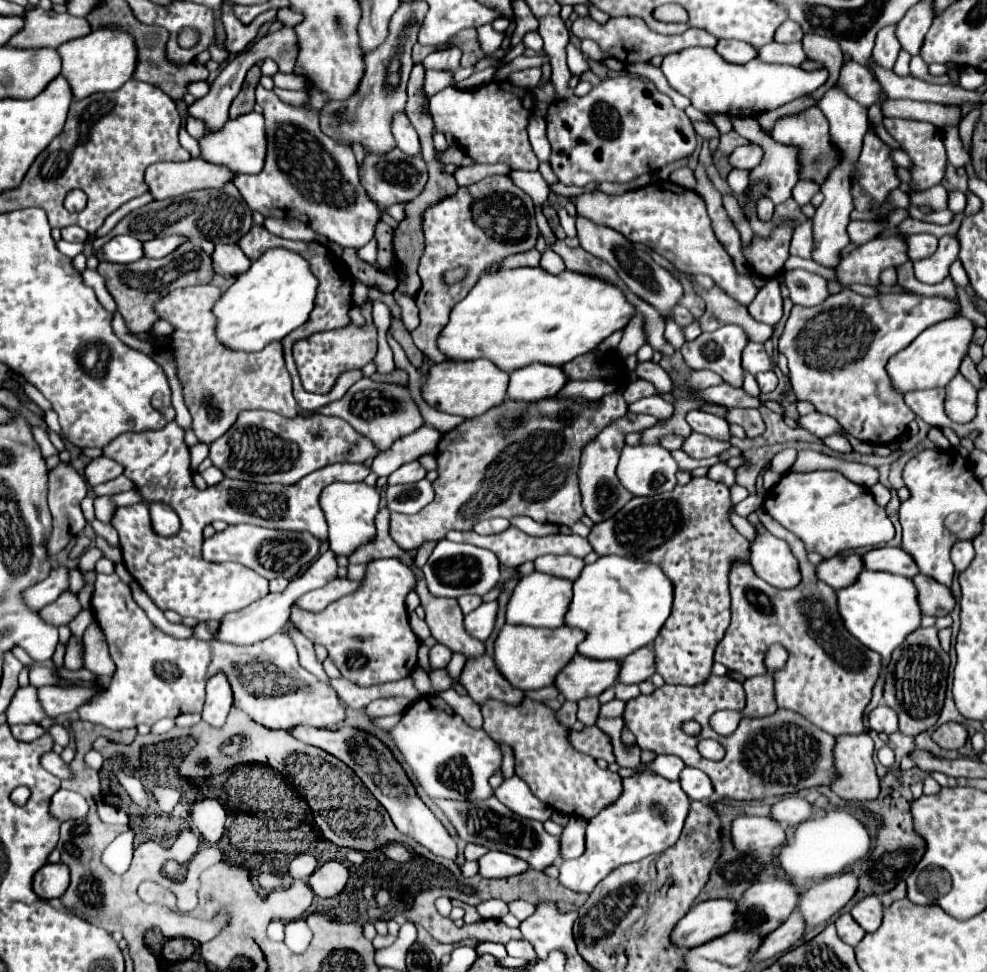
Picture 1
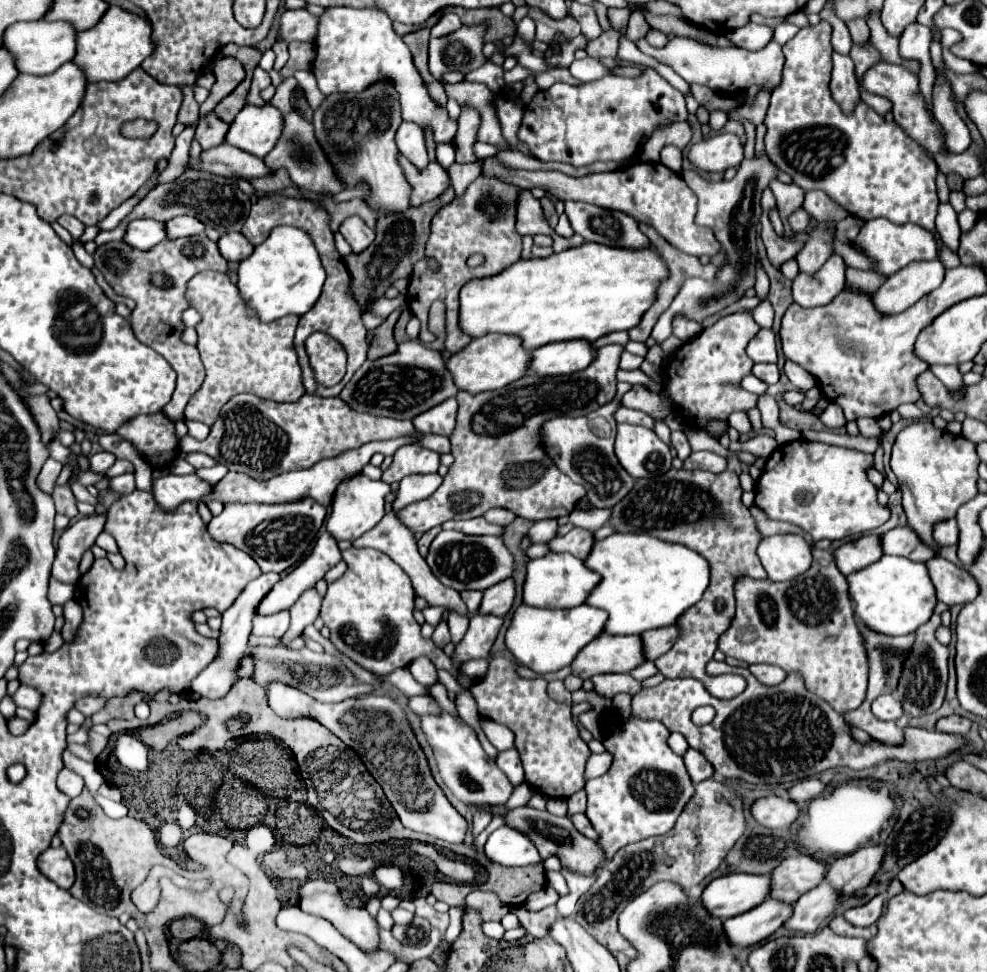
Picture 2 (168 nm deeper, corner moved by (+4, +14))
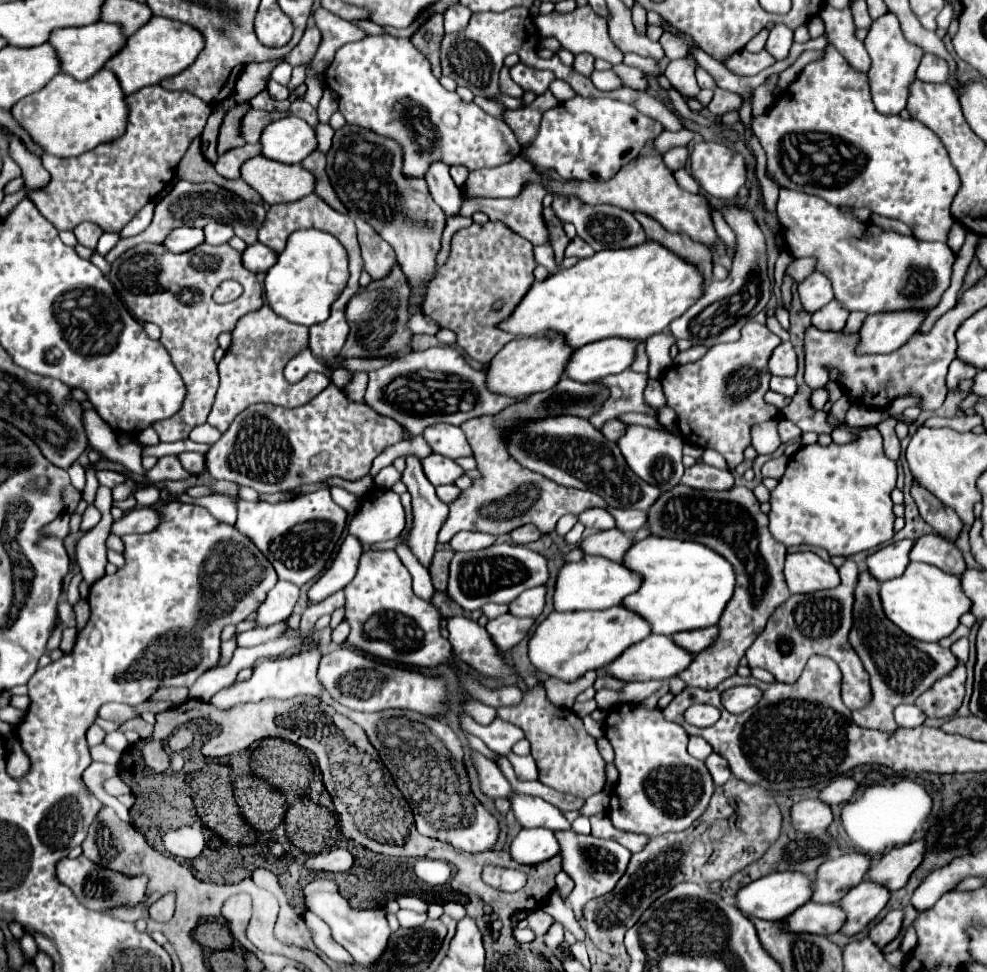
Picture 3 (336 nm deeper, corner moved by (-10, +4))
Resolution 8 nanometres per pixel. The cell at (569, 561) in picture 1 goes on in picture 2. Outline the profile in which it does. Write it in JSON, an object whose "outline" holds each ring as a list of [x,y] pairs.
{"outline":[[[573,528],[565,536],[557,536],[549,542],[553,552],[569,552],[581,560],[585,560],[589,556],[593,544],[595,544],[593,532],[583,530],[583,528]]]}

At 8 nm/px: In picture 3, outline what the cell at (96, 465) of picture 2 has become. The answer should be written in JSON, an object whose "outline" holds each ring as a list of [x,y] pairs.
{"outline":[[[99,470],[97,478],[99,478],[99,484],[103,484],[103,486],[117,486],[117,484],[125,482],[125,476],[115,470]]]}

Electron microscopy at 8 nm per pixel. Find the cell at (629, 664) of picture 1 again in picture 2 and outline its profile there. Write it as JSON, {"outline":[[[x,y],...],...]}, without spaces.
{"outline":[[[665,626],[665,628],[653,628],[641,634],[643,644],[645,644],[645,656],[647,660],[657,660],[665,652],[671,650],[675,640],[679,638],[679,626]]]}

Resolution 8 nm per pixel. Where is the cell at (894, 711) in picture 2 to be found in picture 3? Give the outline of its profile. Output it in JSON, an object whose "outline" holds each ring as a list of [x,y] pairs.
{"outline":[[[897,706],[895,708],[895,722],[899,728],[915,728],[925,722],[925,714],[917,706]]]}

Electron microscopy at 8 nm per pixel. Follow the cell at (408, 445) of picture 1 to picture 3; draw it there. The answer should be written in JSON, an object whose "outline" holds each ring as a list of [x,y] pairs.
{"outline":[[[387,466],[375,476],[375,484],[379,488],[391,488],[397,480],[401,480],[401,474],[395,470],[395,466]]]}

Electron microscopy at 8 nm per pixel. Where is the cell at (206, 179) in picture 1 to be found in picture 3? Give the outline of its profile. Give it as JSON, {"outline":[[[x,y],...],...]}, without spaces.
{"outline":[[[253,156],[241,166],[241,180],[255,188],[267,204],[293,202],[313,192],[315,178],[301,164],[281,164],[265,156]]]}

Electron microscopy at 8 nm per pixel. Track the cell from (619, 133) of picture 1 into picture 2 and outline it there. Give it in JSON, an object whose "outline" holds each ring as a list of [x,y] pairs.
{"outline":[[[647,68],[639,78],[607,76],[581,86],[553,84],[525,106],[519,140],[541,162],[585,166],[595,160],[623,160],[637,154],[657,126],[687,120],[683,94],[657,70]]]}

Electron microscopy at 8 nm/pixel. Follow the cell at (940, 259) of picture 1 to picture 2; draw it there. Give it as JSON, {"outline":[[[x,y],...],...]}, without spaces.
{"outline":[[[939,260],[909,264],[909,268],[903,268],[897,276],[891,276],[881,284],[881,288],[873,294],[873,306],[883,316],[905,312],[917,300],[941,286],[943,278],[945,268]]]}

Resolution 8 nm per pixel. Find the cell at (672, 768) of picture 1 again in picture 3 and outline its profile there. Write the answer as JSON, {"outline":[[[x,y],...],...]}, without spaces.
{"outline":[[[691,736],[689,738],[689,754],[691,756],[695,756],[699,760],[705,760],[711,752],[713,752],[713,748],[707,746],[707,742],[703,738],[699,738],[699,736]]]}

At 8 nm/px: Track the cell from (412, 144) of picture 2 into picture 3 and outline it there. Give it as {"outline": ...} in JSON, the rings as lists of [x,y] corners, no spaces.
{"outline":[[[431,162],[425,174],[425,182],[429,186],[433,200],[443,208],[443,212],[447,216],[455,216],[459,212],[461,200],[459,200],[459,188],[449,176],[449,166],[443,162]]]}

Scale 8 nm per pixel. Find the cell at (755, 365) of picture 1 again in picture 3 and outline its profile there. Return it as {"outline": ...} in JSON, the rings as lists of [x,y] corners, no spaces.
{"outline":[[[781,342],[771,358],[769,358],[769,372],[773,376],[795,376],[797,372],[797,356],[791,342]]]}

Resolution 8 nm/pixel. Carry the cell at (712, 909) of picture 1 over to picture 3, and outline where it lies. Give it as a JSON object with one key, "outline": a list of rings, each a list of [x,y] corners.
{"outline":[[[775,872],[775,874],[769,874],[765,878],[759,878],[747,886],[743,886],[735,896],[735,904],[747,918],[755,916],[761,920],[783,920],[795,908],[809,902],[811,894],[813,894],[813,882],[805,874]]]}

